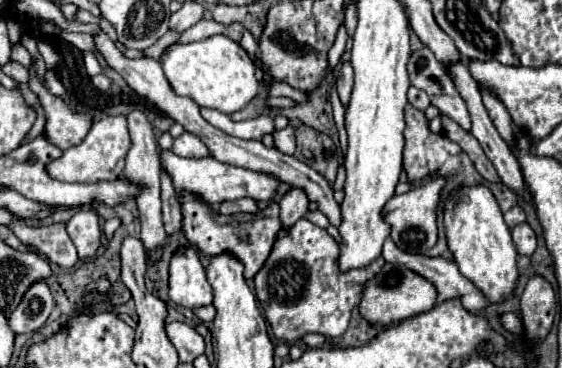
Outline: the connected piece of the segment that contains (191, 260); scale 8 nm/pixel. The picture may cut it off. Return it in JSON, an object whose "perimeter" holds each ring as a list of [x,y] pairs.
{"perimeter":[[[181,247],[173,253],[169,265],[169,297],[171,301],[195,309],[213,301],[213,289],[207,283],[205,269],[195,247]]]}

